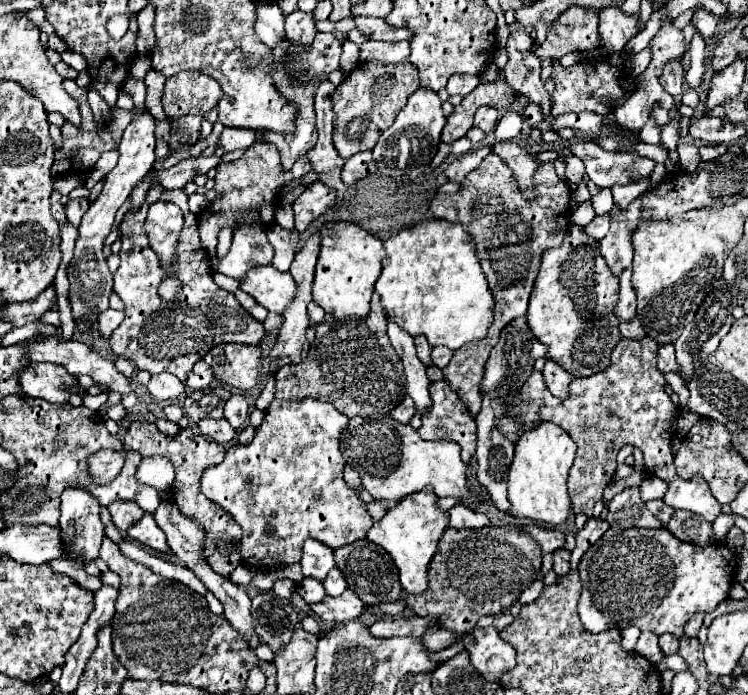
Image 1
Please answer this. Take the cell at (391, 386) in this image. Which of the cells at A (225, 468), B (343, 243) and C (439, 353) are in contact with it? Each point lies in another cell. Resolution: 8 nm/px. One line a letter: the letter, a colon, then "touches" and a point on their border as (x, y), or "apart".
A: touches (316, 399)
B: touches (359, 317)
C: apart

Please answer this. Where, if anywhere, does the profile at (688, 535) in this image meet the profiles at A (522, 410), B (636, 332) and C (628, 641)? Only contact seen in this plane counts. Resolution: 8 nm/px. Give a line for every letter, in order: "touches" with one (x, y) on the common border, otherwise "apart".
A: touches (682, 509)
B: apart
C: apart

